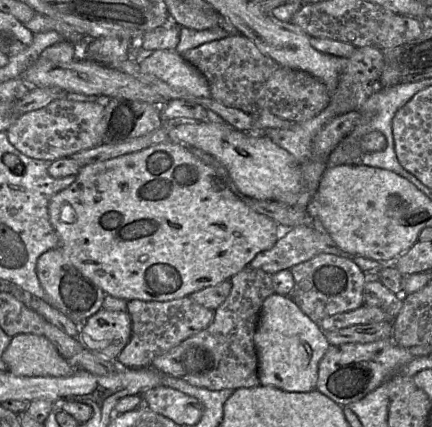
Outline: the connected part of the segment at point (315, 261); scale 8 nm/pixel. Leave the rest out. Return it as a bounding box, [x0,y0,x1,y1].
[289,253,367,325]

